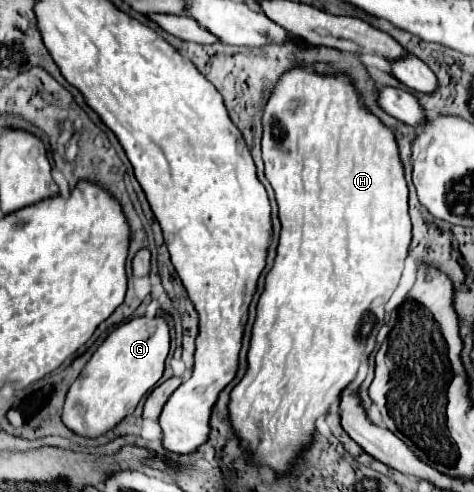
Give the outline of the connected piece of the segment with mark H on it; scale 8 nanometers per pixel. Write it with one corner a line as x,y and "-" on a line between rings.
296,66
280,74
262,110
262,160
266,166
266,178
276,194
282,232
280,232
280,244
278,244
274,268
266,276
266,288
256,306
256,322
252,328
252,340
248,350
248,370
242,382
234,386
228,408
234,430
250,448
248,450
250,458
256,464
268,466
280,474
286,472
294,464
294,458
298,458
300,452
312,442
312,434
316,430
316,418
328,412
330,402
340,400
340,392
356,378
360,362
366,360
368,354
374,350
380,318
384,316
384,304
390,300
392,292
400,282
412,238
412,224
408,216
408,186
404,180
404,166
398,154
394,132
390,132
382,120
378,120
372,112
368,112
358,102
358,98
360,96
346,74
314,74
308,72
304,66

